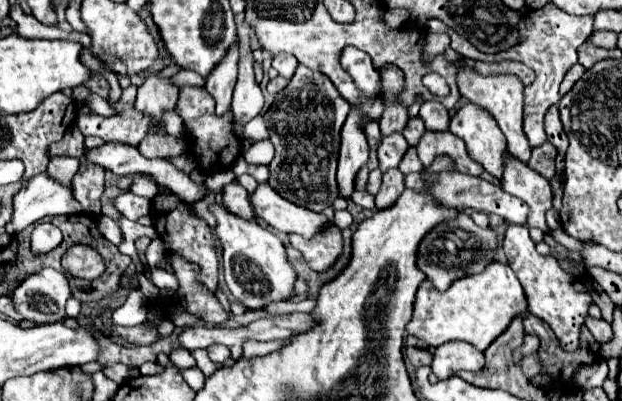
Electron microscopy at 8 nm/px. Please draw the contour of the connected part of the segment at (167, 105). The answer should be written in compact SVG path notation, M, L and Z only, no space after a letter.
M157 73L149 75L145 79L145 83L139 87L135 109L141 111L141 113L149 113L153 117L153 125L149 129L151 133L153 131L163 131L163 127L159 123L161 113L165 109L175 109L177 93L179 93L179 87L173 85L171 79L163 79Z

